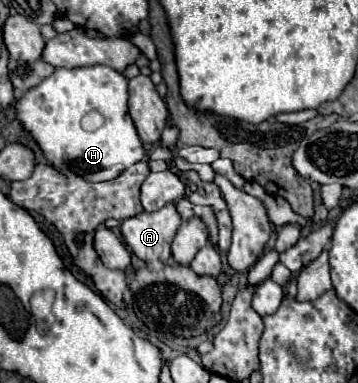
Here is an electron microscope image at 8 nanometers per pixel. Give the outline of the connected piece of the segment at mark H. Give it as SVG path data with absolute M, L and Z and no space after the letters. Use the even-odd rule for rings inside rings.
M93 65L93 67L77 67L77 69L55 69L53 75L43 79L37 87L29 89L17 101L17 119L21 125L31 131L39 147L43 149L45 157L53 163L55 169L61 173L75 173L87 181L109 181L115 179L125 167L145 159L145 149L139 139L135 125L127 114L127 79L119 71L107 65ZM97 111L103 115L103 125L97 129L85 127L85 115Z

